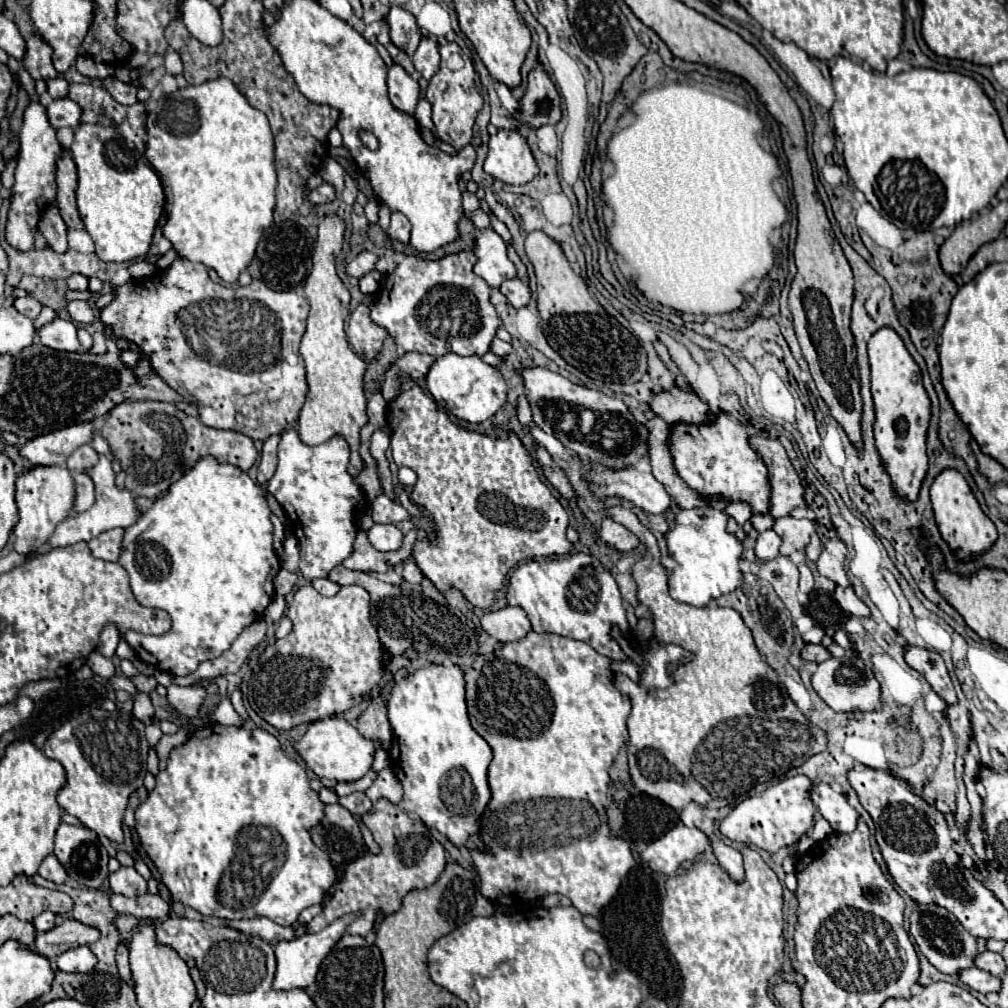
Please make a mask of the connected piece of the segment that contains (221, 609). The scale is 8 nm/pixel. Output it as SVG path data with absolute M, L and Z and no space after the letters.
M202 458L198 460L198 464L188 470L176 484L170 486L168 494L162 496L160 500L154 502L154 506L150 510L146 510L138 522L130 528L126 528L126 534L124 534L124 540L122 540L122 554L120 554L120 564L126 568L128 576L130 576L130 588L136 596L136 600L142 604L142 606L152 606L152 608L162 608L170 614L170 620L172 620L172 628L162 634L162 636L144 635L133 630L128 630L123 639L130 644L130 648L136 652L138 660L146 662L146 664L152 664L154 668L158 670L164 670L164 672L170 672L170 674L176 674L176 676L188 676L192 674L200 662L204 660L214 660L218 658L224 650L228 650L232 646L232 642L238 638L238 634L250 626L252 622L260 620L266 610L266 606L270 604L272 596L274 596L274 586L272 586L272 578L274 574L280 570L280 560L276 558L276 552L274 552L274 546L272 546L272 522L270 522L270 508L266 504L266 492L262 490L262 486L258 486L246 472L238 470L236 466L230 466L230 464L218 464L214 458Z

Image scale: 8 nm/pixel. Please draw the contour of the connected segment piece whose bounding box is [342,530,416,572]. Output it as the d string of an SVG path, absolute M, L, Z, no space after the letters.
M410 530L404 536L404 542L398 550L394 552L378 552L370 546L368 538L364 532L358 532L356 542L354 542L354 552L350 558L342 562L342 566L350 570L362 570L362 572L388 572L390 568L398 566L412 554L412 546L416 542L416 530Z

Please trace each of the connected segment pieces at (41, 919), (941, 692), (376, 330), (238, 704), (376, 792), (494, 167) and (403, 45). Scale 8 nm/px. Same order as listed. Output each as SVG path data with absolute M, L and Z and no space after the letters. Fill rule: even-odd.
M50 910L42 912L38 918L34 918L34 926L36 926L38 932L48 932L48 930L52 930L52 928L56 926L56 914L50 912Z
M908 646L904 658L906 658L908 666L912 666L920 674L924 674L924 678L930 682L930 686L934 688L934 692L940 698L944 698L948 704L958 702L958 696L956 696L956 690L954 690L952 680L948 676L946 664L938 652L918 648L918 646Z
M360 304L352 312L350 324L348 324L348 340L352 348L364 358L366 364L376 360L386 336L388 336L386 330L382 330L382 326L372 322L370 308L366 304Z
M237 687L234 692L232 692L232 696L230 696L230 700L232 700L232 704L234 704L234 708L236 708L236 712L244 718L245 722L249 722L250 718L246 712L244 707L243 699L242 699L242 692L240 687Z
M384 768L378 772L378 778L374 780L374 784L364 792L372 802L376 802L378 798L388 798L390 802L398 804L402 800L402 784L400 780L394 776L394 772L390 768Z
M498 130L490 136L484 172L506 184L526 184L538 174L538 164L516 130Z
M392 6L386 20L390 24L390 40L400 50L404 50L408 56L412 56L422 40L422 34L420 34L414 14L410 14L408 10L404 10L400 6Z

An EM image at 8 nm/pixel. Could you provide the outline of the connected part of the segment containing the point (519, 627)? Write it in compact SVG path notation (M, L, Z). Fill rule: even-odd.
M504 606L500 610L486 612L480 622L482 628L490 636L496 636L500 642L520 640L532 630L528 614L520 606Z

